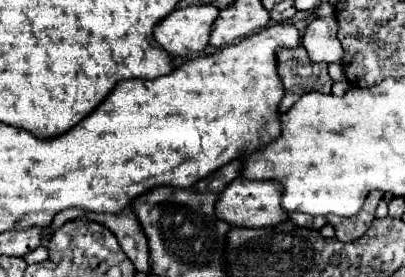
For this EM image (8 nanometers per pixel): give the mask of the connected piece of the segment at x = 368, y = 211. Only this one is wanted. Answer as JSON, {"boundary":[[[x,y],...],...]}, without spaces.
{"boundary":[[[374,192],[368,196],[366,204],[362,206],[362,212],[358,212],[358,216],[352,218],[338,218],[338,216],[328,216],[328,224],[332,224],[332,228],[336,230],[336,238],[342,242],[350,242],[350,240],[358,240],[372,224],[374,220],[374,212],[378,202],[382,200],[380,192]]]}

